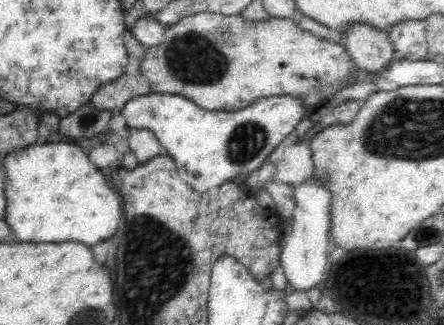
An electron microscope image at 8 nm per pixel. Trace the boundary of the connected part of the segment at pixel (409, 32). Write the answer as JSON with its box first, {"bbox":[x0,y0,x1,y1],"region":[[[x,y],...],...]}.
{"bbox":[389,19,428,61],"region":[[[406,19],[390,25],[389,40],[403,59],[420,61],[425,59],[428,44],[425,32],[425,23],[415,19]]]}

